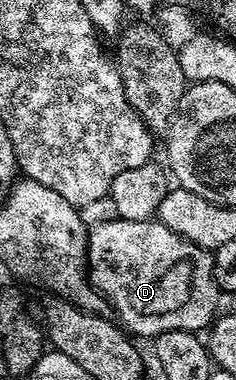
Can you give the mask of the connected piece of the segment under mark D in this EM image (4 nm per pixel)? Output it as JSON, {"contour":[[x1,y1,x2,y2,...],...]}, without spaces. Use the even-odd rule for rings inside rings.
{"contour":[[117,218,91,226,86,261,89,283,105,296,117,322,131,336,153,337,172,329,198,333,215,318,213,254,172,233,163,223]]}

